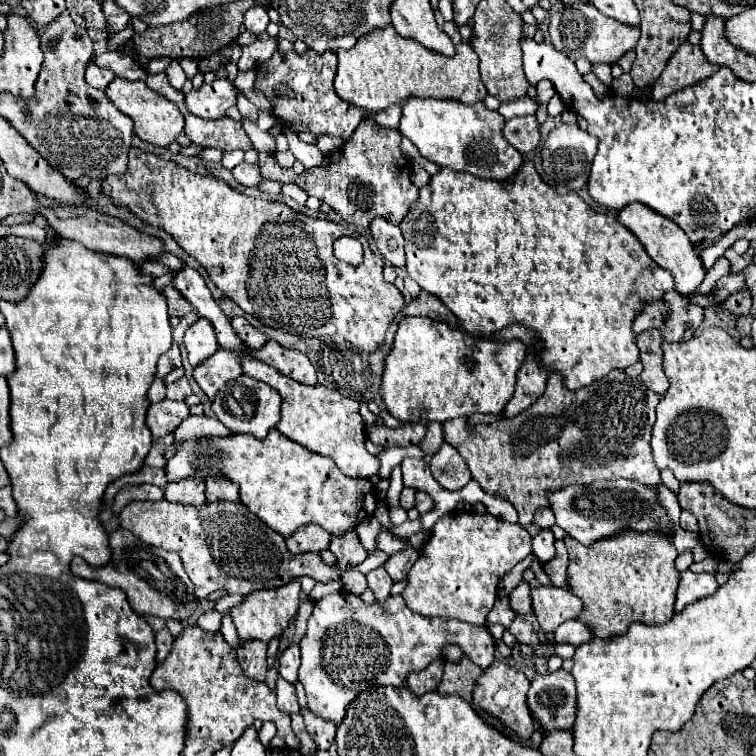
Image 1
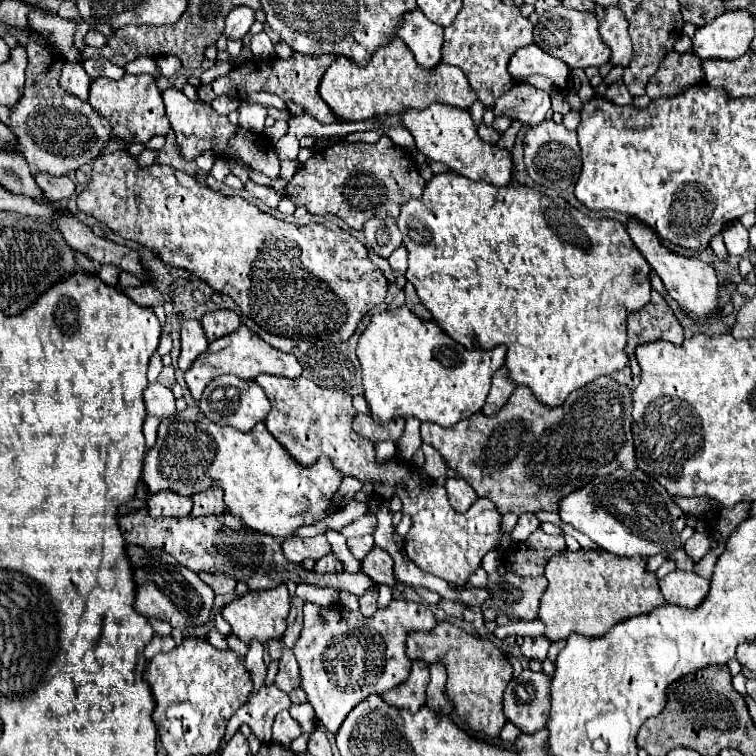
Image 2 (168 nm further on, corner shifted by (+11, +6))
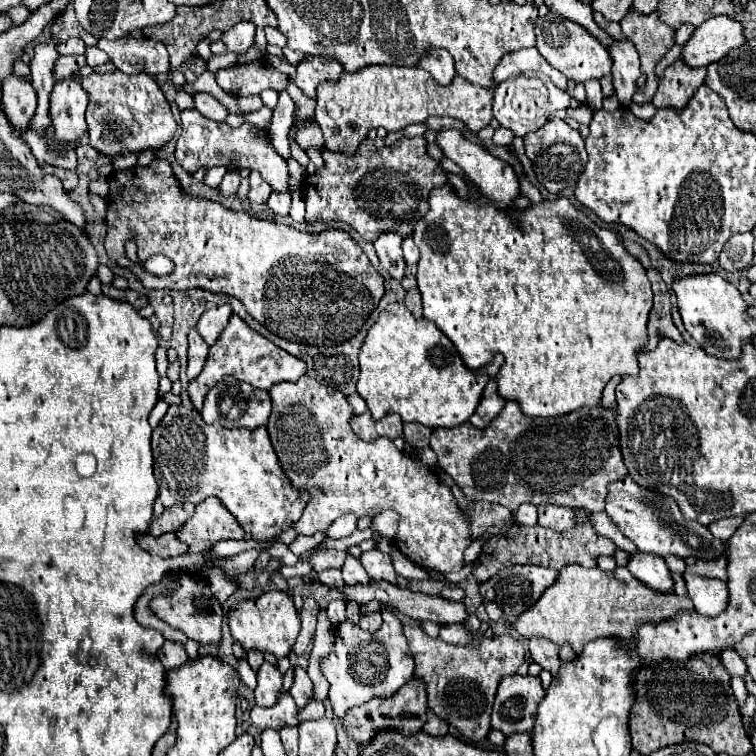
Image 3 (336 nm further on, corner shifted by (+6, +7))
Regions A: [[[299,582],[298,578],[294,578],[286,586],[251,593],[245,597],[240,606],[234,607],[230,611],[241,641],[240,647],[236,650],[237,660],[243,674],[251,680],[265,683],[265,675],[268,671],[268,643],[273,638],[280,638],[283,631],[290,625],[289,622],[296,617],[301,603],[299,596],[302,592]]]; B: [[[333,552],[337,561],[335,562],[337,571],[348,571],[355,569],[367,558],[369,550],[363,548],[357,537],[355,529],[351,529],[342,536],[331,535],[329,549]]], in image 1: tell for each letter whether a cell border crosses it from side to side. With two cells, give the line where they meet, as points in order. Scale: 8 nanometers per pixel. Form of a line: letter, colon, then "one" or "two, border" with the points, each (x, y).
A: two, border (241, 641), (258, 639), (267, 643)
B: one

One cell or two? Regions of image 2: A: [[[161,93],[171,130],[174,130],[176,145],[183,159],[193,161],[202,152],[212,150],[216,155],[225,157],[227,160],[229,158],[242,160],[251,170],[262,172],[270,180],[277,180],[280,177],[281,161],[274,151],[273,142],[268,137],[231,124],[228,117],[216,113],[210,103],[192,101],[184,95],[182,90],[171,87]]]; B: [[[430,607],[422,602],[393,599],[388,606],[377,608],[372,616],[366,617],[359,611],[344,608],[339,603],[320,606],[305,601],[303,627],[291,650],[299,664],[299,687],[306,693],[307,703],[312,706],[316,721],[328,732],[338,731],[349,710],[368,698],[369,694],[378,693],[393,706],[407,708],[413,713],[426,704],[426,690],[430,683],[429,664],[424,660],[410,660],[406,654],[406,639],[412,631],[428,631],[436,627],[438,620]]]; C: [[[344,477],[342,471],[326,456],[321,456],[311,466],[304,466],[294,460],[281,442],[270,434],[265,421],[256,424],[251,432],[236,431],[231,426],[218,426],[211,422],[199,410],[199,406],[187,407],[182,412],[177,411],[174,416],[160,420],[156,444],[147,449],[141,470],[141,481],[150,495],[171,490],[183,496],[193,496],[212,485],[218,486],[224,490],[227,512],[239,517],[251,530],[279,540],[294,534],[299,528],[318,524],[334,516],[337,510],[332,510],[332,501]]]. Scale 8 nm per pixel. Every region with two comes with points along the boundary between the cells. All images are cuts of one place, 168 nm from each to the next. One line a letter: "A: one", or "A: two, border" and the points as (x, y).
A: one
B: two, border (413, 661), (407, 677), (381, 695)
C: one

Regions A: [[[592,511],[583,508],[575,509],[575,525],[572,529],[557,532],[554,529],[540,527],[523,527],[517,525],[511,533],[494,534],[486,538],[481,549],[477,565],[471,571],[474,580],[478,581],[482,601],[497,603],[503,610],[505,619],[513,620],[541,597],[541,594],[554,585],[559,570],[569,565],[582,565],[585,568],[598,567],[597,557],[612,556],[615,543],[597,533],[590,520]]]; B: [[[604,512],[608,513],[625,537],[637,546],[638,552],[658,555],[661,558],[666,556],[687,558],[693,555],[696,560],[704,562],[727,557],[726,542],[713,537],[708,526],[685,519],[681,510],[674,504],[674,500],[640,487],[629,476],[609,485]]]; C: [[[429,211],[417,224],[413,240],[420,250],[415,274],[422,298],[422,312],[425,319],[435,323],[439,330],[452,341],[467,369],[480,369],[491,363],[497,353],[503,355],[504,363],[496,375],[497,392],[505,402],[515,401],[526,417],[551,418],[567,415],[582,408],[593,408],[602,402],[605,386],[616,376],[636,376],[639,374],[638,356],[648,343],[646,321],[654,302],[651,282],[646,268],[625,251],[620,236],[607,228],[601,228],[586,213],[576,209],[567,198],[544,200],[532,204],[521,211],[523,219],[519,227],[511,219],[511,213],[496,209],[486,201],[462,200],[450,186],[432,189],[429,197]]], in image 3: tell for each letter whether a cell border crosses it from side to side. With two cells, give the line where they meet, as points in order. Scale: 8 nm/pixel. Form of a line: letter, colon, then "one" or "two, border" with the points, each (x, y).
A: two, border (558, 571), (549, 566), (539, 564), (515, 563), (504, 566), (480, 584)
B: one
C: one

